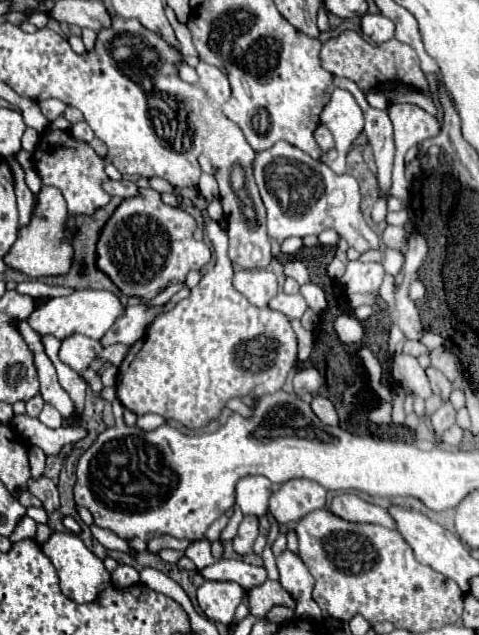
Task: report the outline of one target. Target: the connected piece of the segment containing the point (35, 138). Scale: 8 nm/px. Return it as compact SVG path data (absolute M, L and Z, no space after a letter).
M27 129L25 135L23 135L23 149L33 153L35 147L37 147L37 143L39 143L39 133L35 129Z

